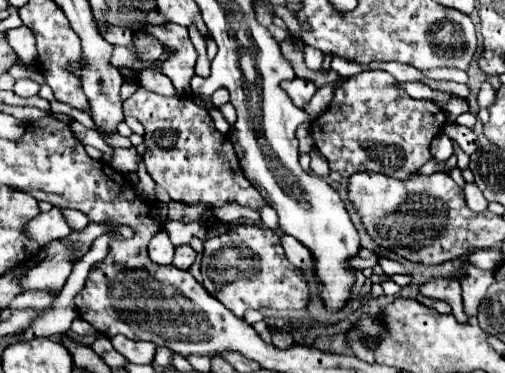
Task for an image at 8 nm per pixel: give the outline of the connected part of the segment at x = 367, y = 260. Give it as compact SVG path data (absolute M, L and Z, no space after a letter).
M359 248L359 252L357 252L353 258L349 258L347 262L349 262L351 268L359 268L359 270L363 270L363 268L373 268L375 264L378 263L378 255L373 254L373 252L367 250L367 248Z

